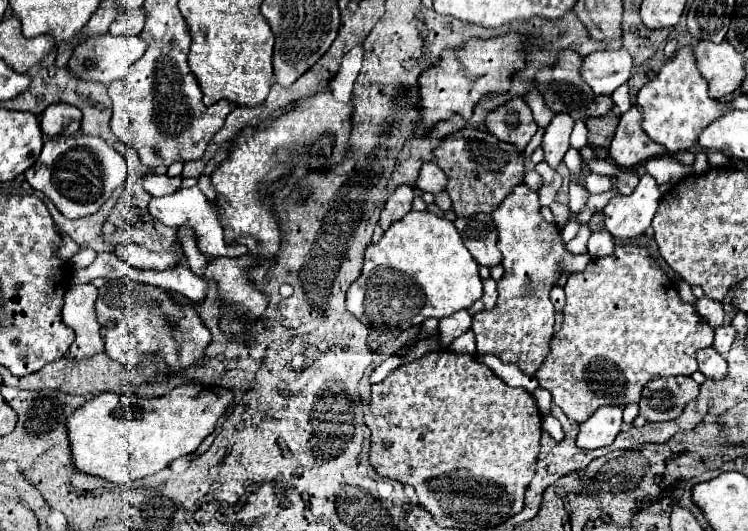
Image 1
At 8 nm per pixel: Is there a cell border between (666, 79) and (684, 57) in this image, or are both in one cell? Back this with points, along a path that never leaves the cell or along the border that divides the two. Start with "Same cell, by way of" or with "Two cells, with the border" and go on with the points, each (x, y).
Same cell, by way of (672, 68)

